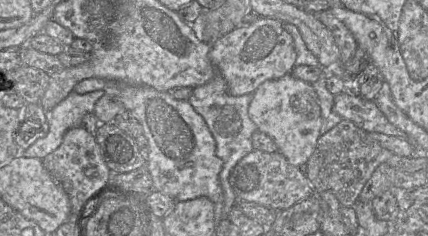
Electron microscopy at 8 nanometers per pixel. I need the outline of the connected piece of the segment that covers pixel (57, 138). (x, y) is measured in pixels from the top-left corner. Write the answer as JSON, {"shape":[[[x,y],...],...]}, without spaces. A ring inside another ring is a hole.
{"shape":[[[103,90],[85,94],[70,92],[53,109],[46,111],[48,122],[47,134],[37,139],[20,156],[43,159],[56,150],[62,142],[65,132],[73,127],[81,126],[82,118],[87,113],[93,113],[96,102],[104,95]]]}

